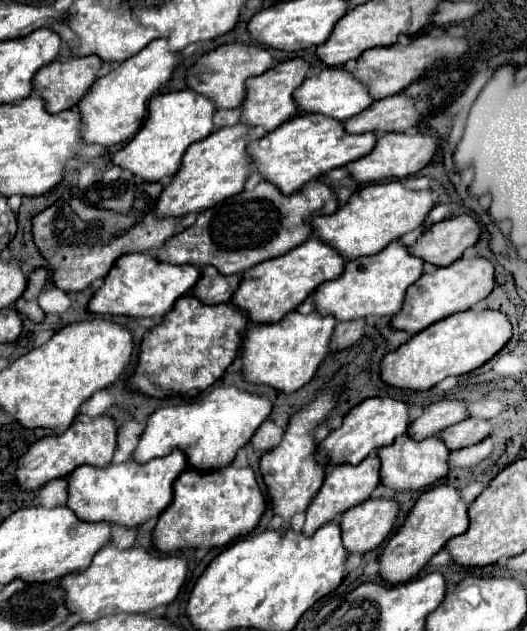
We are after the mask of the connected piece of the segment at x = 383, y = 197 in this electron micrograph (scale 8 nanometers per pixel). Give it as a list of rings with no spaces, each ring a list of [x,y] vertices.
[[[399,181],[367,185],[353,193],[347,205],[339,207],[331,215],[319,215],[309,219],[309,227],[313,229],[313,237],[325,241],[333,247],[345,261],[355,257],[375,255],[385,249],[391,241],[397,241],[401,235],[419,227],[435,205],[431,191],[409,191]]]

